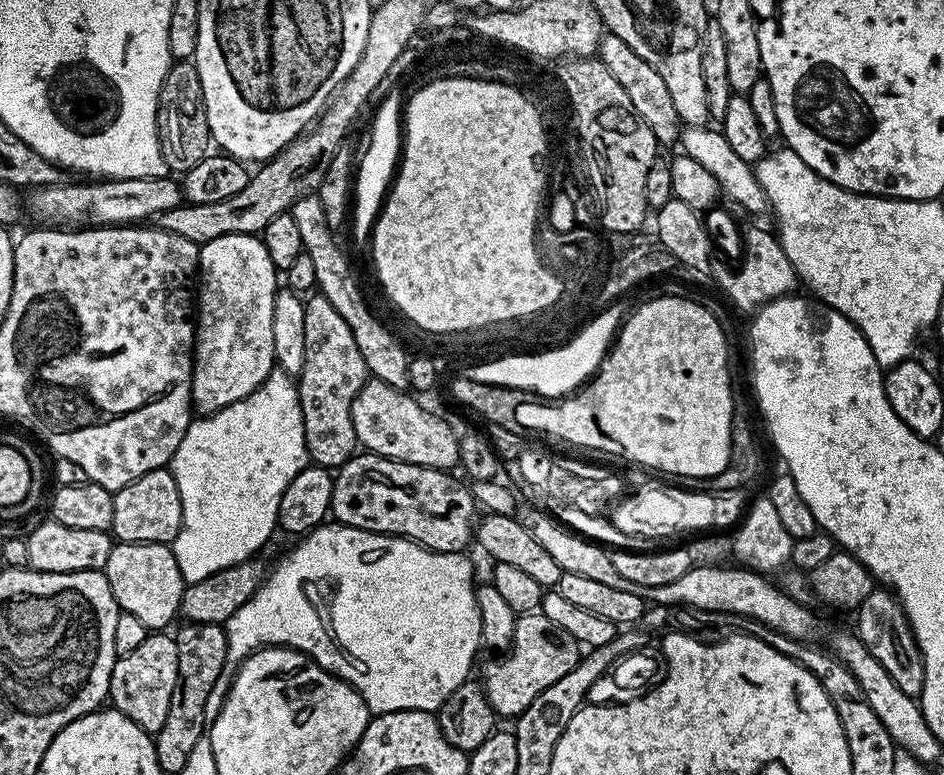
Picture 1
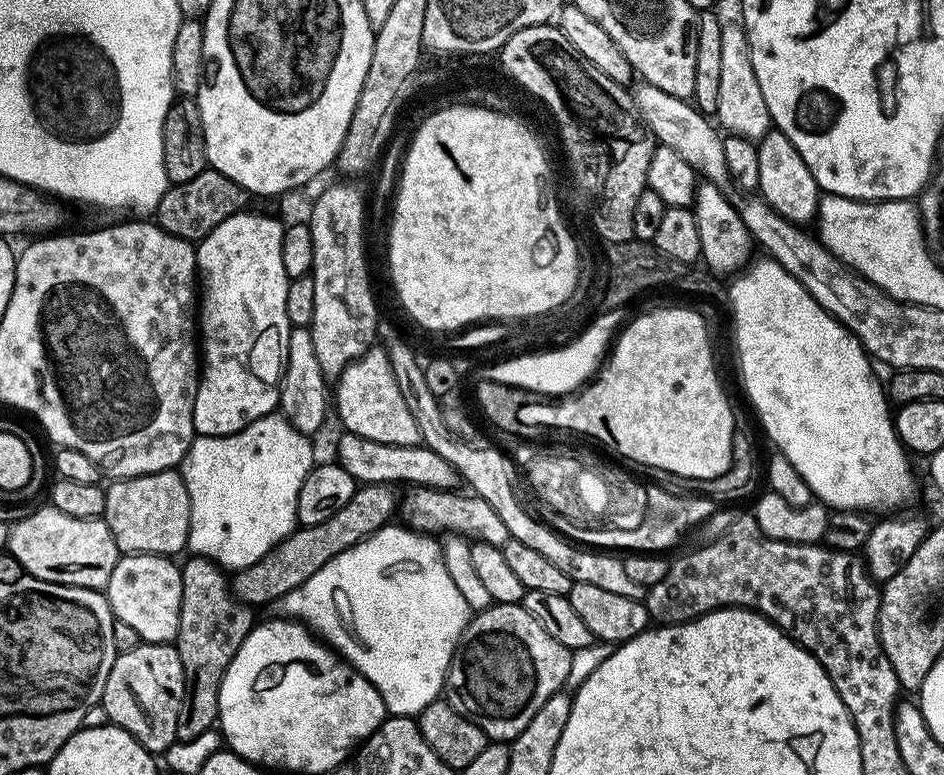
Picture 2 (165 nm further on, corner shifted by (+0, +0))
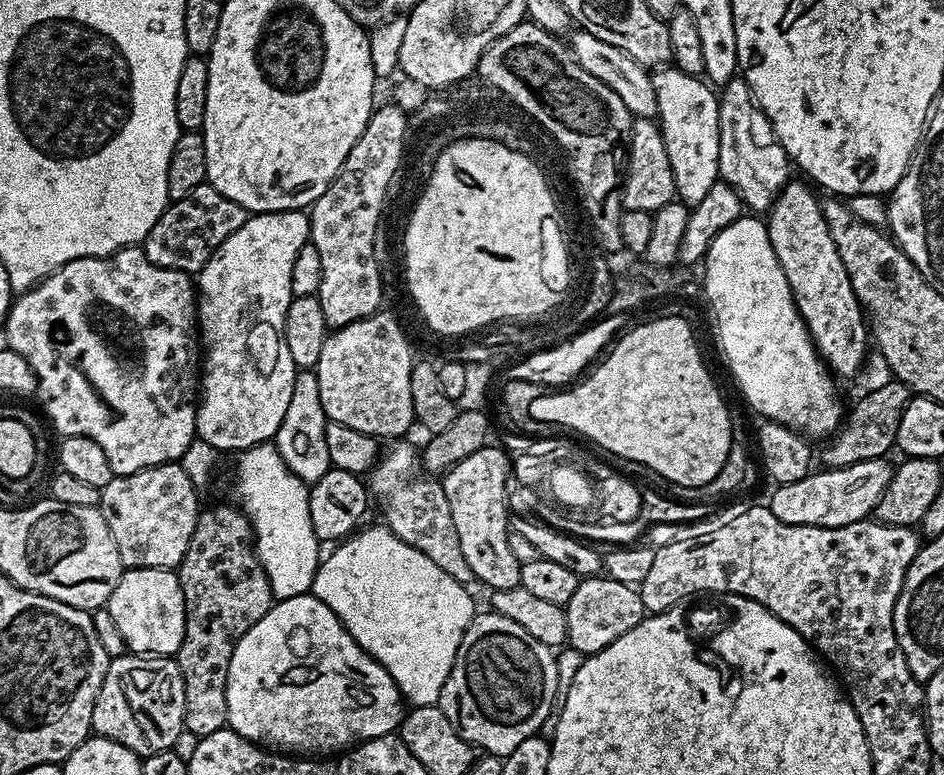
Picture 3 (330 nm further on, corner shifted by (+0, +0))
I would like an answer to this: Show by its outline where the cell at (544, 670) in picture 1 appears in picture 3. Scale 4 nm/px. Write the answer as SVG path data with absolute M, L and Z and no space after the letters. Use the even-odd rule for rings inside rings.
M491 610L483 612L473 616L468 629L464 631L458 654L454 658L454 666L442 686L438 707L442 714L446 714L446 718L450 718L450 722L467 744L477 749L484 748L480 750L489 756L503 758L512 753L514 746L537 735L541 731L540 727L547 722L548 715L550 720L558 700L556 687L560 684L560 668L556 665L557 653L538 642L538 638L534 638L534 634L529 634L524 627L518 626L518 622Z

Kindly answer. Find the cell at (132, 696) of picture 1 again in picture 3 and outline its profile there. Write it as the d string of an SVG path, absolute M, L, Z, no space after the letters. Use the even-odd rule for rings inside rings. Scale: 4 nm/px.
M125 654L108 661L106 678L98 690L92 732L126 746L143 758L175 749L178 734L186 731L186 694L182 674L171 656Z

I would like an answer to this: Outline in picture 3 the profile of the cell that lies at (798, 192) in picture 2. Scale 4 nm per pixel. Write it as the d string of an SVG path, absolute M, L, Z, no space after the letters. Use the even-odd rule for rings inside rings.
M789 179L766 213L770 246L774 246L774 254L778 258L778 266L782 266L782 274L786 274L786 282L790 282L796 308L804 319L804 325L808 327L817 352L837 377L852 376L864 364L864 351L868 344L870 348L870 328L866 323L866 313L856 297L856 291L850 286L850 278L838 254L838 246L834 246L830 226L826 226L821 197L816 197L807 188L809 185L803 179L800 180Z

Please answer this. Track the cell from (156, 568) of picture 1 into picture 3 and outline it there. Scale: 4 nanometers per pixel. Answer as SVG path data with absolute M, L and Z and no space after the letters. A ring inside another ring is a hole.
M130 568L121 571L118 586L107 605L110 618L118 622L125 645L145 656L171 656L182 646L184 599L179 575L171 568Z

